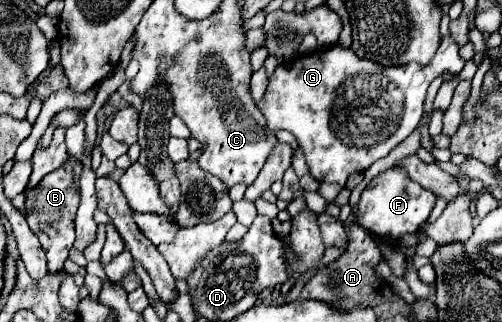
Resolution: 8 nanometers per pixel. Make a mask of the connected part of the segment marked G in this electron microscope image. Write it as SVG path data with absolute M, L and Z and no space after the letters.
M452 35L442 37L438 51L428 65L406 63L396 67L384 67L370 59L360 59L352 49L332 45L326 49L316 49L312 53L296 55L294 59L278 65L270 77L268 89L260 99L258 107L266 117L270 131L276 133L278 129L284 129L296 137L298 147L310 167L310 175L316 181L338 183L344 187L346 179L352 173L366 171L374 161L386 157L398 143L402 143L418 127L424 113L428 85L444 71L454 69L454 73L460 73L462 67L464 61L458 55L458 45L452 39Z

